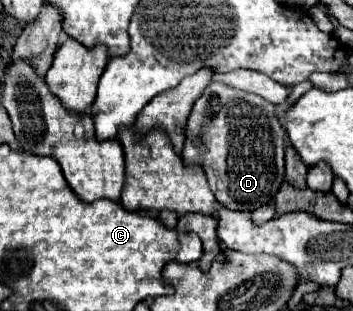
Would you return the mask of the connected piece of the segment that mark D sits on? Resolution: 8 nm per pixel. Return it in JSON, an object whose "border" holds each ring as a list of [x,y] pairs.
{"border":[[[212,81],[210,87],[206,87],[206,91],[202,93],[202,97],[194,103],[194,109],[188,117],[182,159],[186,165],[198,165],[204,169],[210,189],[222,207],[252,213],[254,209],[272,203],[284,181],[284,147],[284,131],[274,115],[272,103],[264,101],[254,93],[238,91],[224,83]]]}

